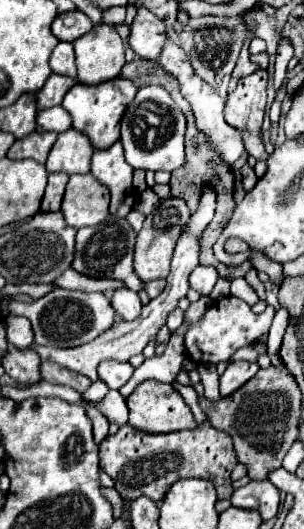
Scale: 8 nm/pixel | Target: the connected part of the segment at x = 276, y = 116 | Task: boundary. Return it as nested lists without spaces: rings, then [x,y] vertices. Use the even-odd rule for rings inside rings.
[[[282,87],[270,108],[269,117],[273,124],[277,124],[279,122],[281,115],[281,105],[286,95],[287,95],[286,87]]]

